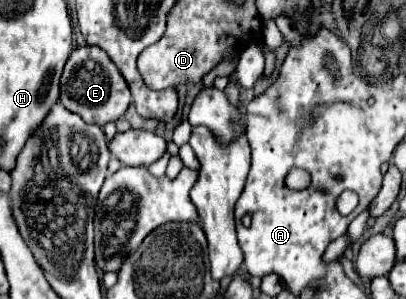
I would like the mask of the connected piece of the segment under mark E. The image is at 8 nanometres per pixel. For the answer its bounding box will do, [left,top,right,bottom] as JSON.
[59,45,131,127]

